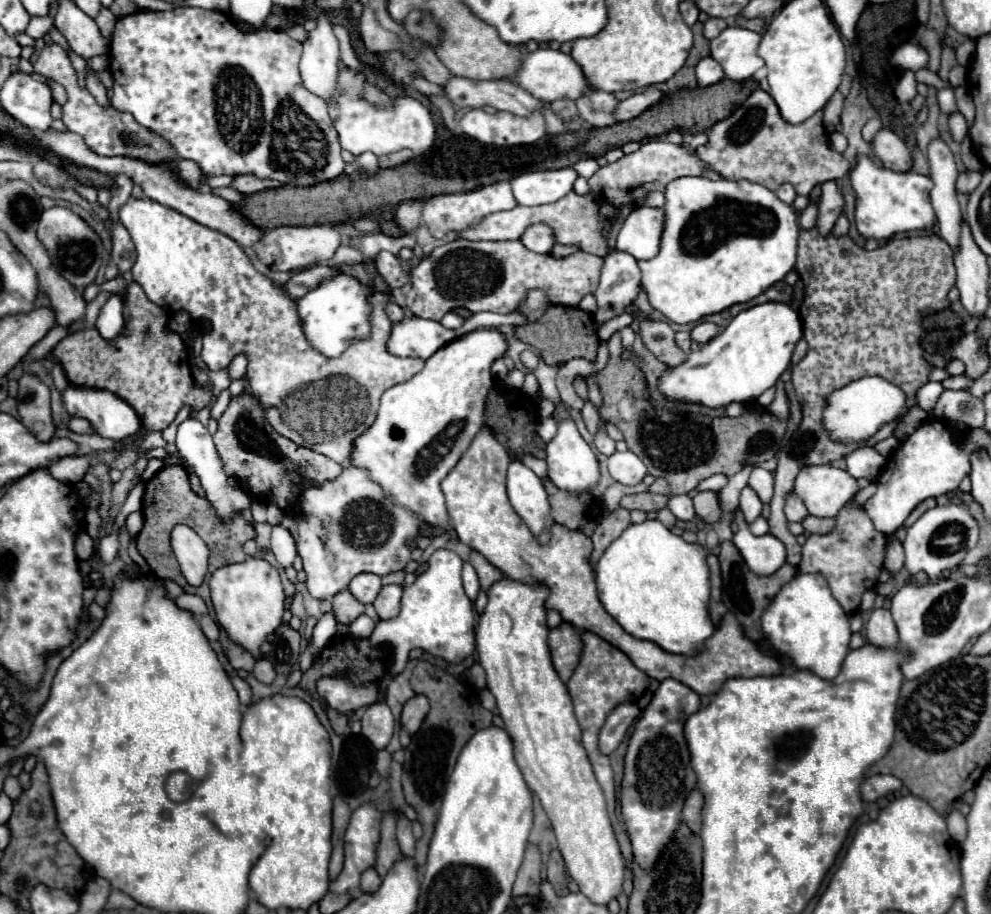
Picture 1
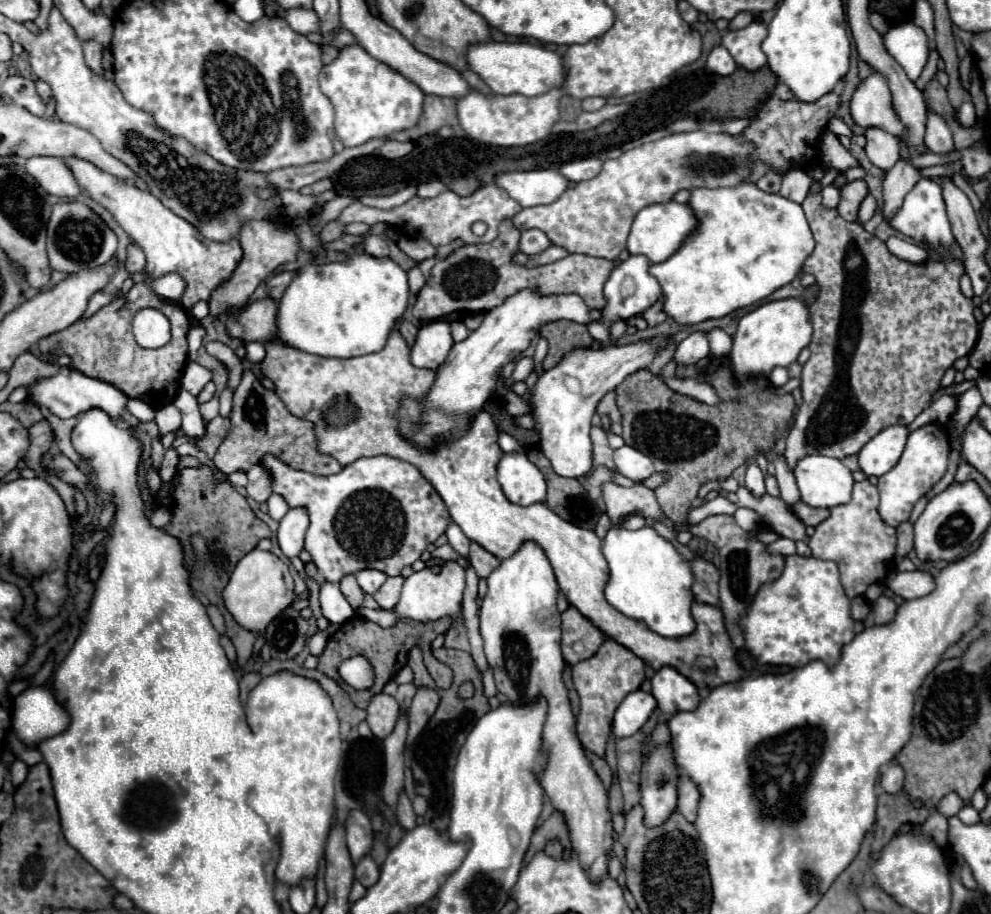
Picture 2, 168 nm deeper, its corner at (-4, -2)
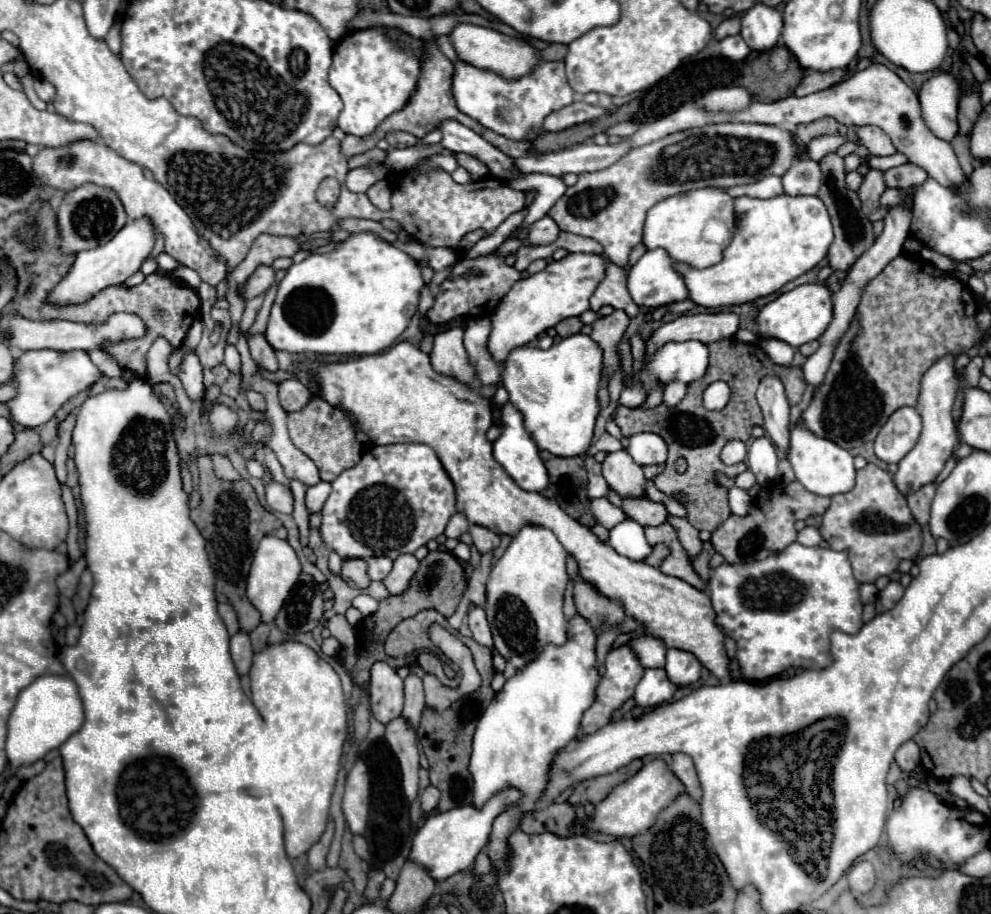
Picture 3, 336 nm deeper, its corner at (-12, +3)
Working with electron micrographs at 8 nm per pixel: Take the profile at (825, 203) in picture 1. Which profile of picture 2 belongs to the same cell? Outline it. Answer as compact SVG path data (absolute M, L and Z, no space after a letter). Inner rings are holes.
M863 180L845 184L841 188L841 200L839 200L839 206L837 206L839 216L845 218L845 220L849 220L849 222L855 220L857 210L859 210L859 204L861 204L861 200L865 196L867 196L867 184ZM853 208L855 208L855 214L853 214Z

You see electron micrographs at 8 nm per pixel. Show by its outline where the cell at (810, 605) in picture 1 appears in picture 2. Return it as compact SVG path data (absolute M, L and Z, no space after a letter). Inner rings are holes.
M787 556L785 570L779 580L765 584L745 618L741 620L745 634L745 648L763 664L805 666L807 662L821 660L827 666L839 662L841 648L855 638L851 600L839 584L839 570L835 562L817 560L813 556Z

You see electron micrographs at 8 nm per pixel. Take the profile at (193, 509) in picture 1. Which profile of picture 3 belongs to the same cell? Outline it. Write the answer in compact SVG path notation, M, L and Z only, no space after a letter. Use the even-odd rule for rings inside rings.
M199 457L199 493L201 493L201 505L197 509L191 509L191 519L199 527L201 535L207 541L207 551L211 565L215 569L217 577L217 591L229 597L231 605L235 607L239 615L241 629L245 633L253 631L261 623L259 611L249 603L245 595L247 587L247 573L251 567L253 553L261 541L261 537L273 533L275 529L281 527L281 521L269 513L257 499L255 489L247 481L217 481L213 467L211 467L211 457Z

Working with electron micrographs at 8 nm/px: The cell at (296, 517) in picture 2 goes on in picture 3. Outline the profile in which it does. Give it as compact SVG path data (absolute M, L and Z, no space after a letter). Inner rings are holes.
M319 481L319 485L311 485L307 489L307 495L305 495L305 503L307 503L307 509L309 513L317 513L321 511L325 499L329 497L331 493L331 483L329 481Z

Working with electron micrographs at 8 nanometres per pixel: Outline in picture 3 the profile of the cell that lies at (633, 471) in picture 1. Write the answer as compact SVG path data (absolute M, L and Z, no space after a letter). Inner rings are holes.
M637 433L629 437L627 451L637 465L657 465L667 459L667 443L657 433Z

